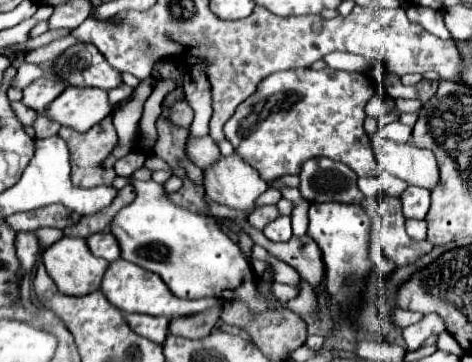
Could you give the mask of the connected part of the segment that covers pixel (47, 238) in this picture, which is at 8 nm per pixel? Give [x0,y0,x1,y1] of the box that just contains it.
[36,228,64,252]

